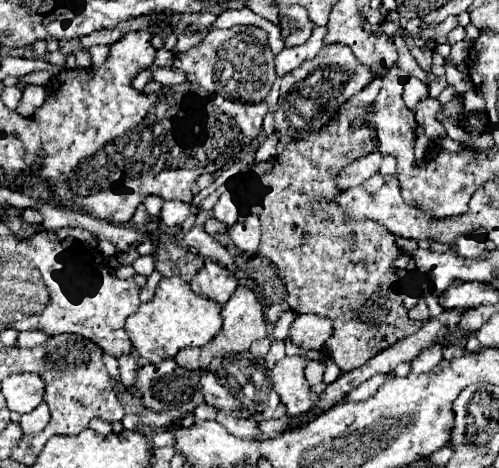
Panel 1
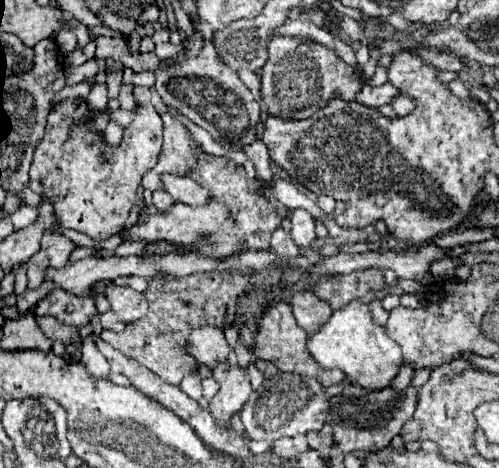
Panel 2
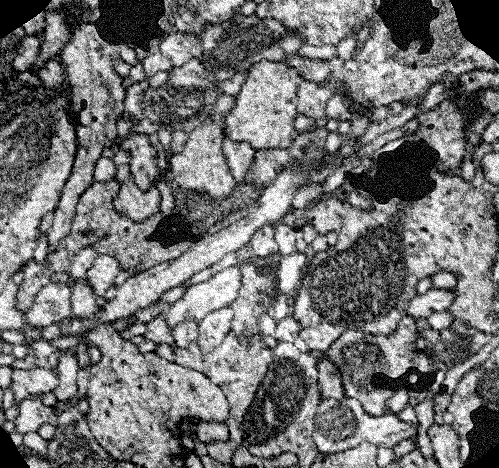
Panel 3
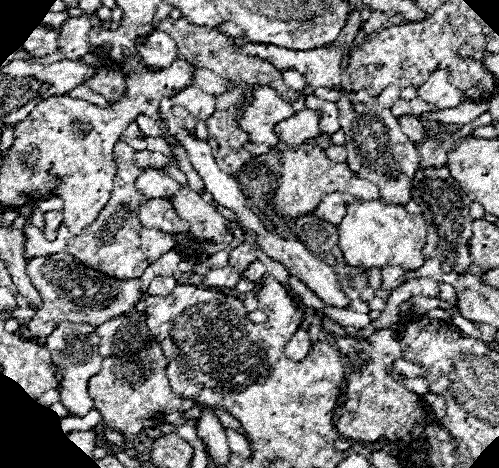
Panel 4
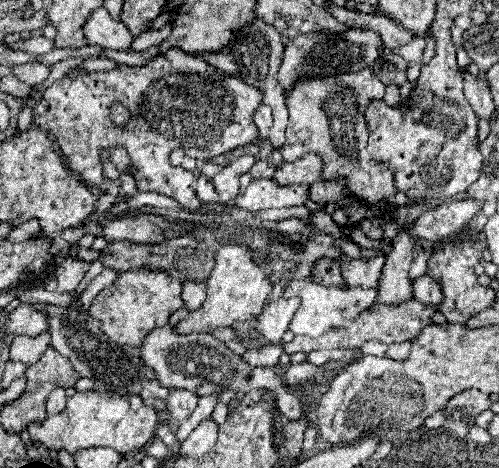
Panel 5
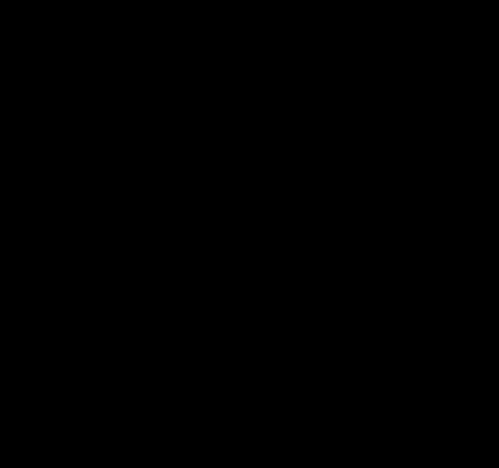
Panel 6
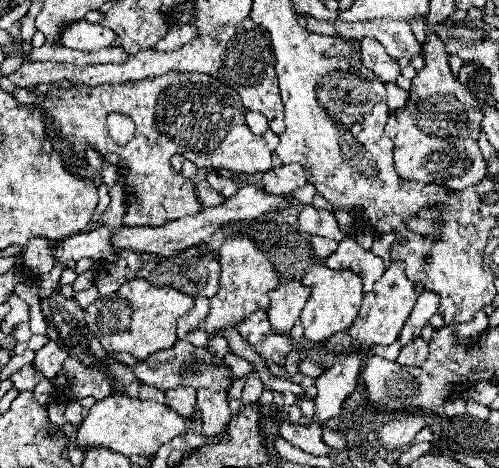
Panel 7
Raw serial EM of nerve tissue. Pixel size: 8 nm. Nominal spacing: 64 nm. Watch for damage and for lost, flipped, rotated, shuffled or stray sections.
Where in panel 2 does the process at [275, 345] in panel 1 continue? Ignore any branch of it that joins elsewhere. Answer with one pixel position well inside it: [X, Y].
[255, 378]

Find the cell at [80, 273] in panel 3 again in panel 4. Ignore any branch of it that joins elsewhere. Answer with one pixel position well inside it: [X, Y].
[211, 82]

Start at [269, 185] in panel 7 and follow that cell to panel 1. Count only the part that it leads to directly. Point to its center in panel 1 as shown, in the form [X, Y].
[356, 175]

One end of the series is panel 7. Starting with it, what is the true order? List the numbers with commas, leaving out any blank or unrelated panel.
7, 5, 4, 3, 2, 1

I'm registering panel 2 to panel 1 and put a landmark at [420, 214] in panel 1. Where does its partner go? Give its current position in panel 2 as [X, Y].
[108, 225]

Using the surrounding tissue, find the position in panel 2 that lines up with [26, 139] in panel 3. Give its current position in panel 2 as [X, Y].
[148, 458]

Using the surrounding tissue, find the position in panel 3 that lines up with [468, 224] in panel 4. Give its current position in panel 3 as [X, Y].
[270, 17]

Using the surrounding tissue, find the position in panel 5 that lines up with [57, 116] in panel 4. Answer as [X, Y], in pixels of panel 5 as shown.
[458, 165]

